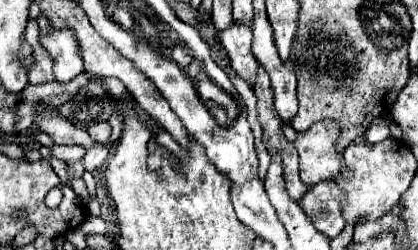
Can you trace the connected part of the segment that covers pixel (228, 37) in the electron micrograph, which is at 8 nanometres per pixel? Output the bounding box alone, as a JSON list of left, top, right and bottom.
[219,24,257,84]

